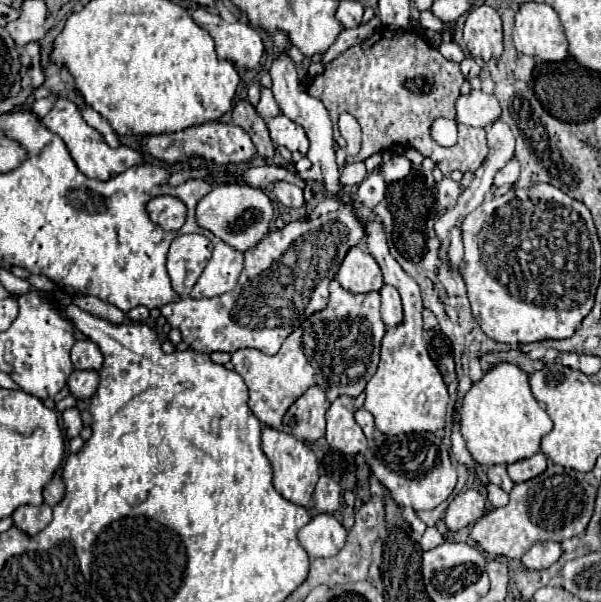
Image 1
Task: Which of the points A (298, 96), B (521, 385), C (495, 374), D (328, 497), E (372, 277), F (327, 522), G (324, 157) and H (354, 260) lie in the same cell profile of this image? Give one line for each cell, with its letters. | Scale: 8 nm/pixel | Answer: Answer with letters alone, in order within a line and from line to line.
A G
B C
D
E H
F

